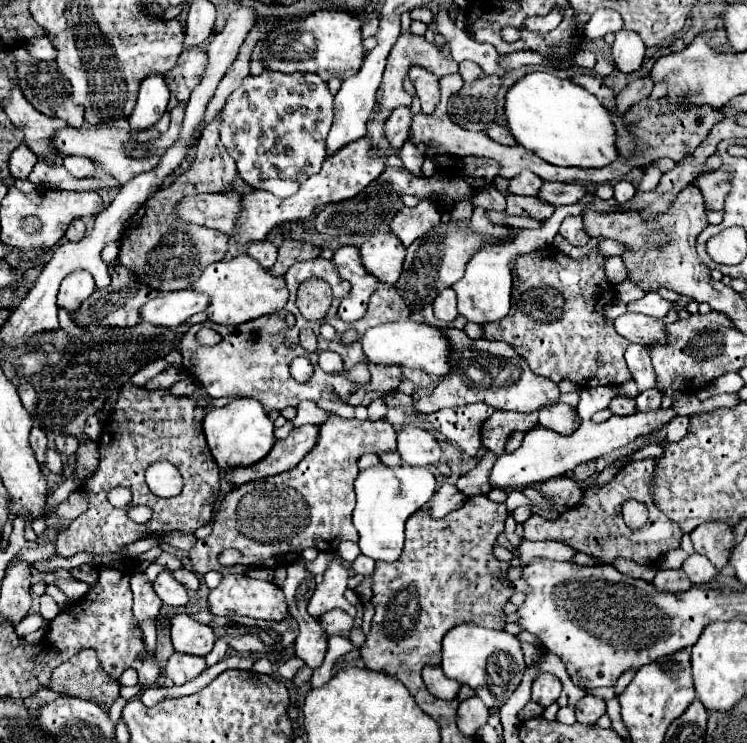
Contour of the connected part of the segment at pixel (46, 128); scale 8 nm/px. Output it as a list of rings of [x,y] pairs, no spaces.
[[[11,71],[9,75],[11,79],[11,93],[7,97],[7,101],[3,101],[3,109],[7,113],[7,117],[11,119],[11,123],[21,129],[25,133],[23,143],[37,155],[37,157],[47,157],[47,155],[55,155],[55,151],[51,149],[49,137],[55,133],[55,129],[61,129],[63,123],[61,119],[49,119],[47,115],[39,113],[35,107],[31,107],[25,99],[25,95],[19,89],[17,83],[17,75]]]

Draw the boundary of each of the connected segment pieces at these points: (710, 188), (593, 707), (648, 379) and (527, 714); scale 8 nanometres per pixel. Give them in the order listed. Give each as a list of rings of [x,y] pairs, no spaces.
[[[717,169],[713,173],[705,173],[697,177],[695,185],[699,187],[703,199],[705,199],[705,209],[707,211],[721,211],[723,209],[723,199],[727,195],[727,169]]]
[[[585,695],[575,707],[577,721],[583,725],[595,725],[603,713],[605,713],[605,701],[591,695]]]
[[[629,345],[625,351],[625,361],[633,375],[633,381],[637,383],[639,393],[655,387],[655,371],[651,367],[651,357],[643,345]]]
[[[530,701],[518,713],[518,719],[521,722],[527,721],[533,717],[542,715],[543,711],[544,707],[541,707],[541,705],[535,703],[534,701]]]

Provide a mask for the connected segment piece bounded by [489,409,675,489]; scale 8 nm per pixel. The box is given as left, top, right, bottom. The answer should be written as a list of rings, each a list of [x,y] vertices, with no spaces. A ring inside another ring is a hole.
[[[659,409],[659,411],[651,411],[651,413],[633,413],[627,417],[613,415],[603,423],[583,421],[581,427],[569,437],[563,437],[563,435],[549,431],[549,429],[543,429],[543,427],[533,427],[531,431],[527,431],[527,435],[517,451],[503,453],[495,459],[495,465],[489,471],[489,483],[491,483],[491,487],[497,487],[497,489],[515,489],[515,487],[521,489],[521,487],[527,487],[533,483],[547,481],[551,477],[565,475],[585,461],[605,457],[611,451],[625,447],[627,443],[631,443],[639,435],[647,435],[647,433],[661,429],[673,417],[675,417],[673,409],[667,409],[667,411]]]

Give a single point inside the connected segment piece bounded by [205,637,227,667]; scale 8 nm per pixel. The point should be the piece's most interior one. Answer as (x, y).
(220, 649)

